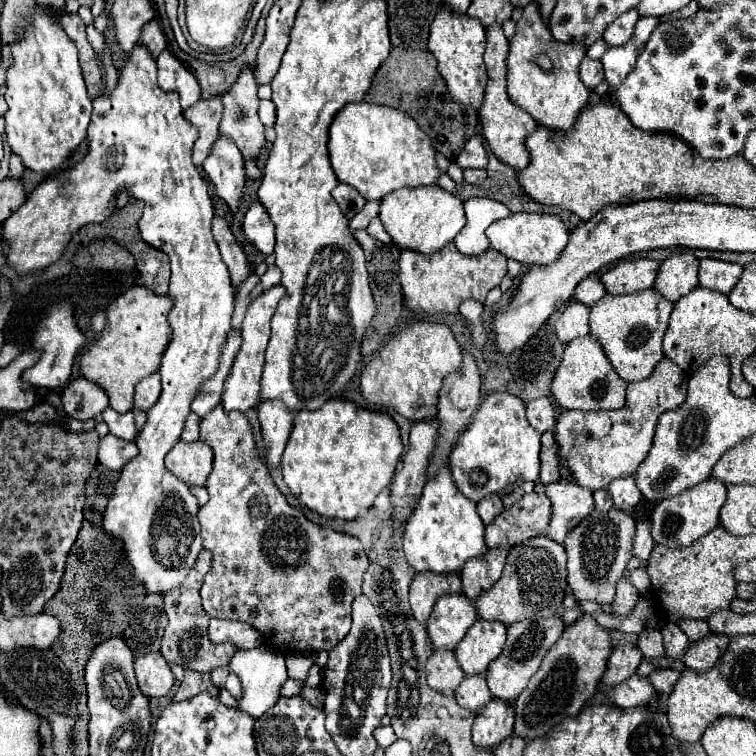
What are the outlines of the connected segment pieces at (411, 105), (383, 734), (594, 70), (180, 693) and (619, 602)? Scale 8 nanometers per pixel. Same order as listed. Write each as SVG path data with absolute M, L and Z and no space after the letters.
M394 47L390 57L376 71L372 85L364 95L364 101L396 107L408 113L432 139L434 149L448 159L456 159L460 155L466 141L476 133L478 125L476 109L466 107L450 97L446 81L436 69L436 57L430 51L408 51L404 47Z
M378 727L374 731L374 737L376 737L376 741L378 741L380 747L390 747L396 741L396 735L394 735L392 727Z
M584 57L582 59L582 65L580 65L580 79L586 87L594 89L598 87L602 81L604 81L604 69L602 69L602 63L598 59L590 59L590 57Z
M186 669L186 675L174 695L172 701L182 701L182 699L190 699L198 693L204 693L208 691L210 695L218 695L220 689L216 685L210 683L210 673L198 673L198 671L192 671L192 669Z
M622 575L620 581L618 581L618 585L616 585L616 599L614 599L614 603L612 603L614 615L618 615L618 617L630 615L632 609L634 609L634 605L636 605L636 601L638 601L638 597L640 597L640 593L638 593L638 589L630 583L628 575Z

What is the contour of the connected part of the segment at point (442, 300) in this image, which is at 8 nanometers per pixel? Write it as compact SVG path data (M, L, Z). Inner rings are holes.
M448 243L432 255L402 249L398 265L406 305L418 313L456 313L460 301L466 297L484 303L488 291L500 285L506 275L506 255L496 253L492 247L488 247L484 255L464 255L456 251L454 243Z

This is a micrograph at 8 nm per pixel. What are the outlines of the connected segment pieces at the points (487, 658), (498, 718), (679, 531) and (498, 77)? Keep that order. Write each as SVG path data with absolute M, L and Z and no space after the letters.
M476 619L466 637L454 649L464 675L484 673L488 663L496 659L506 641L506 625L486 619Z
M492 699L488 707L482 707L476 713L472 725L472 741L478 747L496 747L508 735L512 735L514 727L514 705L500 703L500 699Z
M712 477L706 479L704 483L698 483L696 487L690 487L688 491L682 491L680 495L674 495L672 499L664 499L664 503L656 505L650 519L654 541L666 547L684 547L698 541L702 535L706 535L718 525L724 501L726 501L726 485Z
M488 27L488 31L486 31L486 53L484 53L484 63L488 69L488 83L486 83L484 101L480 107L482 135L488 141L494 155L518 171L518 169L528 165L528 151L524 147L524 141L534 131L536 119L532 119L532 115L528 115L524 109L516 107L516 103L512 103L512 99L508 99L506 55L508 55L508 39L504 37L502 27Z

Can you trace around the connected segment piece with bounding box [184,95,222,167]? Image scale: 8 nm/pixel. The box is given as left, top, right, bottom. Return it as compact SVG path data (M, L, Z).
M216 95L212 99L200 99L184 111L184 117L198 129L198 139L192 147L192 161L196 167L204 163L212 143L218 139L220 115L222 115L222 101Z

